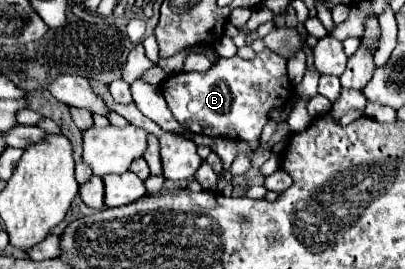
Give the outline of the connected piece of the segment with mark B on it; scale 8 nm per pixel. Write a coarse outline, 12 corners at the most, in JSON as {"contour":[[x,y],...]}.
{"contour":[[218,57],[160,85],[184,129],[260,141],[294,95],[286,59]]}

